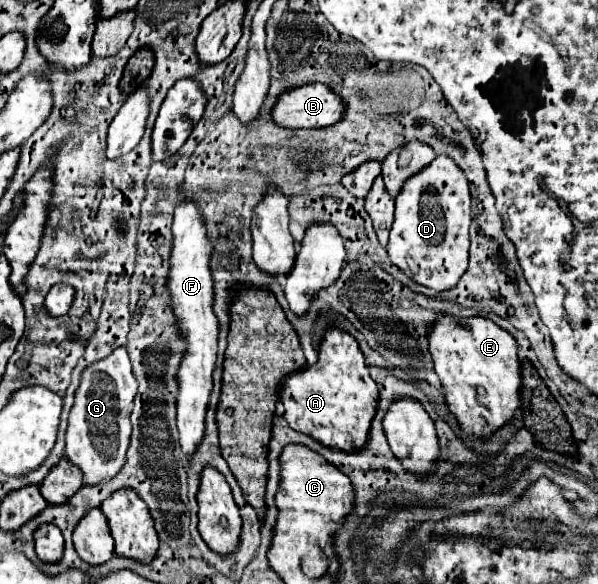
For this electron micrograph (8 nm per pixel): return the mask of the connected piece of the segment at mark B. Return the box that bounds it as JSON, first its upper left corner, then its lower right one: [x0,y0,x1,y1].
[273,83,345,129]

